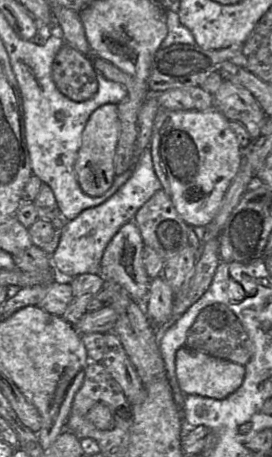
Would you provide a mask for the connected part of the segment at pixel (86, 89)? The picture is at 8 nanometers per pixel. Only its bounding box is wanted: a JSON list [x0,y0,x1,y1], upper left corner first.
[52,43,98,102]

